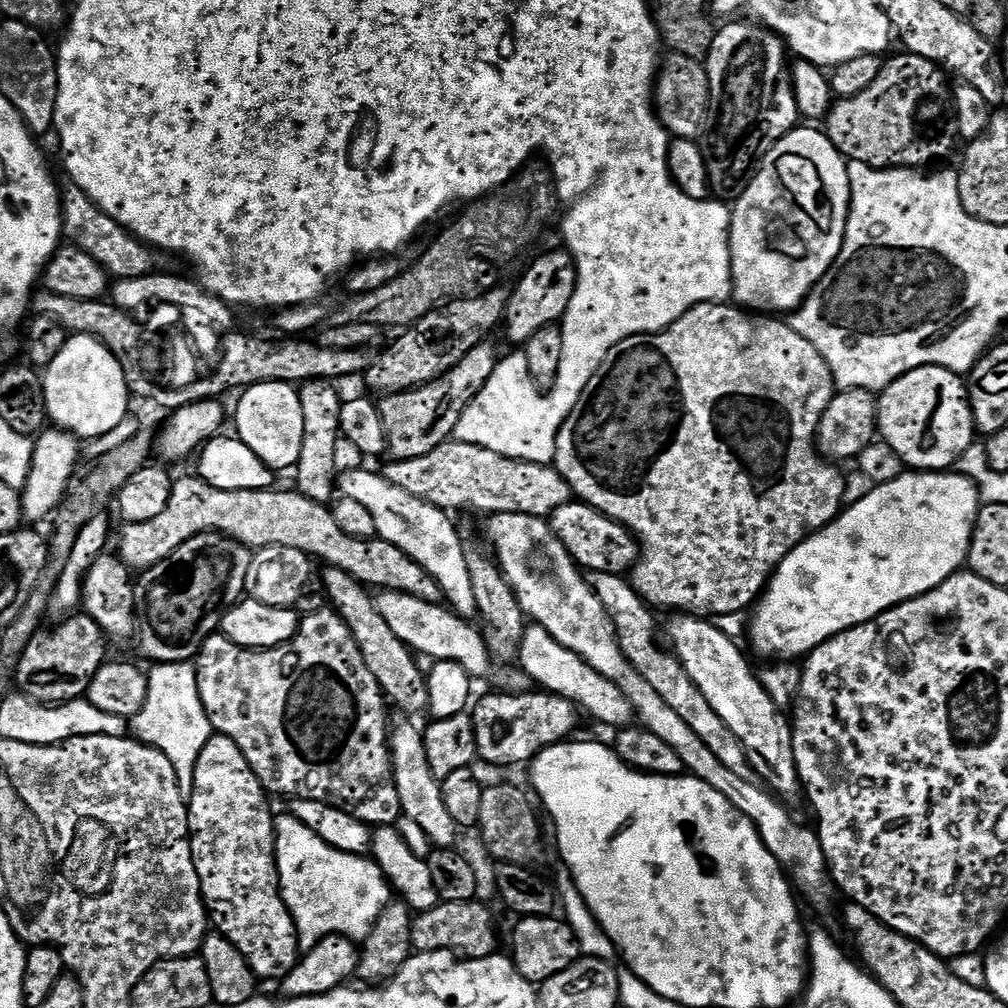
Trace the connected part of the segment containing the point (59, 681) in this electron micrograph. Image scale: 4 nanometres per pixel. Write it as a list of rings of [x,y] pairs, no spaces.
[[[73,614],[61,619],[53,632],[41,630],[23,651],[16,671],[17,689],[32,701],[44,705],[66,704],[87,693],[92,675],[106,662],[110,649],[104,631],[86,614]]]

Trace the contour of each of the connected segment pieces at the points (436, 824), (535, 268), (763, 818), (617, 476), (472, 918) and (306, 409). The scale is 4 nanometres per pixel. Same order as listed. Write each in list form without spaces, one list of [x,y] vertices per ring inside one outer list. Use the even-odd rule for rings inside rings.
[[[400,718],[390,728],[390,747],[392,749],[392,773],[398,786],[400,811],[436,848],[452,848],[455,845],[458,829],[450,810],[446,810],[446,798],[442,798],[441,781],[434,778],[430,761],[426,758],[426,742],[423,731],[411,724],[408,718]]]
[[[567,250],[548,252],[540,256],[524,272],[524,277],[512,288],[512,297],[504,312],[502,332],[508,335],[512,346],[522,346],[532,338],[538,330],[550,324],[563,321],[566,310],[570,306],[570,298],[574,298],[576,289],[576,266],[572,253]]]
[[[498,512],[489,520],[492,521],[488,524],[488,536],[486,532],[487,543],[494,549],[496,563],[504,572],[506,582],[512,587],[512,593],[525,617],[533,625],[546,629],[562,646],[574,650],[574,654],[581,656],[604,678],[610,678],[614,686],[626,694],[633,711],[638,715],[639,723],[658,734],[662,742],[674,746],[691,775],[706,782],[706,786],[714,786],[714,790],[718,790],[726,802],[750,818],[775,860],[781,866],[790,868],[792,865],[790,878],[799,895],[806,898],[816,913],[828,915],[840,894],[828,870],[819,833],[796,822],[767,787],[759,788],[760,784],[756,780],[738,778],[738,774],[722,766],[722,762],[718,762],[716,755],[707,748],[706,742],[702,742],[702,738],[698,738],[698,734],[694,734],[694,730],[690,730],[690,726],[686,726],[686,722],[682,722],[682,718],[678,718],[678,714],[674,714],[674,710],[662,702],[654,686],[650,686],[650,682],[646,682],[646,678],[642,678],[642,674],[625,658],[616,638],[616,628],[589,577],[568,553],[566,546],[558,542],[551,523],[545,517]]]
[[[728,302],[699,304],[686,310],[678,322],[661,332],[626,338],[618,342],[610,354],[606,354],[594,378],[590,378],[586,390],[582,390],[578,406],[574,406],[560,427],[556,439],[556,471],[566,478],[577,501],[597,508],[611,520],[624,525],[636,537],[640,557],[630,573],[630,583],[653,609],[673,608],[673,613],[701,618],[715,618],[751,609],[767,588],[776,567],[791,554],[792,549],[797,548],[811,533],[825,528],[845,507],[845,473],[839,472],[835,463],[821,456],[816,446],[816,431],[826,406],[830,406],[838,391],[838,381],[832,377],[826,358],[822,358],[822,354],[818,354],[818,350],[814,350],[802,334],[795,332],[791,323],[784,321],[783,324],[780,320],[783,319],[768,314],[753,314]]]
[[[479,899],[466,902],[441,902],[419,913],[412,922],[412,946],[416,952],[446,950],[461,958],[477,960],[493,955],[496,948],[496,920]]]
[[[305,380],[298,391],[302,402],[302,454],[298,458],[294,475],[295,487],[306,498],[319,504],[331,505],[338,492],[338,473],[334,466],[334,446],[342,435],[339,412],[342,396],[336,393],[337,385],[331,380]]]

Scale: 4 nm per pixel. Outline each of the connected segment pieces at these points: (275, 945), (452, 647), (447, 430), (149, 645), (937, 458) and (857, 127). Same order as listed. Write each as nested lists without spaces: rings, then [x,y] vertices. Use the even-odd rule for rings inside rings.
[[[213,733],[198,751],[194,785],[188,796],[188,831],[194,870],[198,870],[198,882],[211,927],[238,946],[250,970],[261,981],[280,982],[294,970],[302,949],[300,933],[280,891],[280,875],[276,869],[276,816],[267,799],[268,793],[261,780],[250,769],[234,740]]]
[[[381,591],[375,597],[378,614],[386,620],[390,630],[401,639],[412,652],[429,656],[432,661],[449,660],[458,662],[469,676],[488,676],[494,667],[490,650],[484,641],[483,631],[463,616],[457,616],[451,607],[443,603],[431,604],[422,598],[414,598],[405,592]],[[476,627],[476,628],[475,628]]]
[[[449,374],[408,392],[385,395],[378,407],[387,436],[387,455],[393,461],[422,458],[422,454],[430,454],[430,450],[448,443],[453,439],[458,418],[462,418],[466,406],[479,394],[484,382],[485,377],[481,375],[460,384],[456,374]]]
[[[199,532],[153,568],[143,569],[135,581],[141,654],[157,665],[195,661],[206,638],[219,629],[225,612],[245,595],[246,570],[253,555],[253,549],[231,536]]]
[[[931,364],[918,370],[910,370],[897,380],[887,381],[883,388],[884,393],[879,393],[876,401],[878,436],[892,447],[894,454],[898,454],[898,458],[902,458],[909,469],[921,472],[943,472],[951,469],[959,461],[960,455],[977,439],[974,414],[968,401],[968,385],[961,373]]]
[[[907,50],[901,51],[901,53],[901,56],[896,56],[893,58],[893,60],[890,60],[890,58],[884,60],[884,65],[882,66],[882,70],[878,74],[878,78],[874,78],[873,84],[871,84],[871,86],[866,90],[862,90],[862,94],[854,94],[854,98],[837,99],[835,103],[833,103],[830,111],[828,111],[826,117],[826,125],[828,124],[828,128],[826,127],[827,138],[829,142],[831,142],[833,146],[836,147],[837,150],[844,155],[845,160],[853,160],[854,162],[866,162],[871,168],[915,168],[917,170],[924,170],[927,169],[929,166],[932,166],[927,164],[932,164],[935,162],[935,160],[946,159],[947,156],[955,150],[956,144],[958,145],[958,133],[956,131],[956,105],[954,103],[954,88],[951,83],[948,85],[949,77],[946,75],[944,69],[938,67],[934,62],[930,62],[929,60],[927,60],[926,58],[922,58],[921,56],[915,56],[914,53]]]

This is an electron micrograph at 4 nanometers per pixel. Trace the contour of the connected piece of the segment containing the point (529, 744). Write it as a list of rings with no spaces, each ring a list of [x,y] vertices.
[[[496,690],[493,696],[484,696],[478,700],[475,701],[476,709],[474,704],[470,712],[474,722],[476,755],[481,761],[497,764],[500,768],[508,768],[511,764],[527,765],[542,750],[565,743],[581,716],[572,701],[547,690],[515,694]]]

